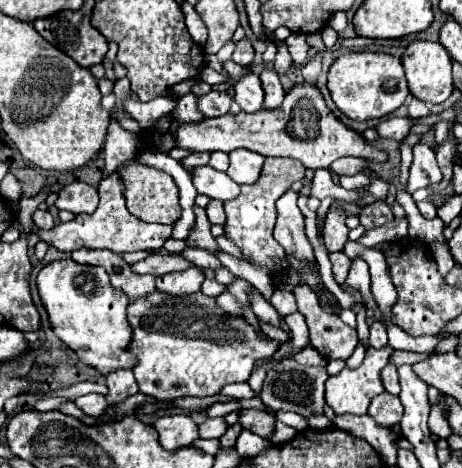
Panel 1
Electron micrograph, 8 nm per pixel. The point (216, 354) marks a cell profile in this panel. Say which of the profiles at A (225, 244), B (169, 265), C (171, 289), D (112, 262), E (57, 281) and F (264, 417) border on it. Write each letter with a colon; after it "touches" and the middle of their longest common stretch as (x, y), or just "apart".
A: apart
B: apart
C: touches (176, 296)
D: touches (142, 297)
E: touches (131, 336)
F: apart

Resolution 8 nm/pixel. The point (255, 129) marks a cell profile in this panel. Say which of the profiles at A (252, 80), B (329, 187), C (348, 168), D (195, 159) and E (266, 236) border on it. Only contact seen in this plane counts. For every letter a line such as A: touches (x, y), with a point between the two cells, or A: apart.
A: touches (251, 112)
B: touches (322, 168)
C: touches (345, 156)
D: touches (200, 151)
E: touches (288, 159)

